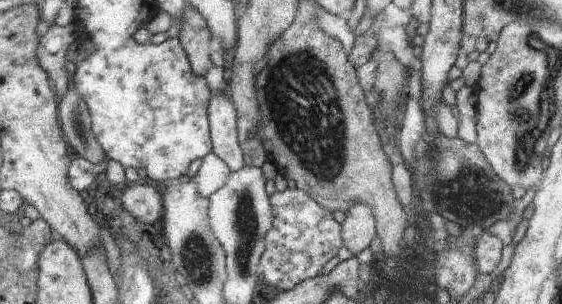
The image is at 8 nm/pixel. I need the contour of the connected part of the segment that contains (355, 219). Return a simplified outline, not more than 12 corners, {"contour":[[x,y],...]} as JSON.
{"contour":[[356,202],[341,223],[344,247],[355,256],[377,236],[372,210]]}

